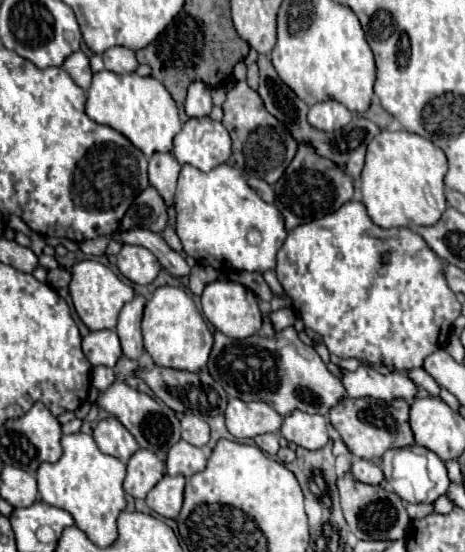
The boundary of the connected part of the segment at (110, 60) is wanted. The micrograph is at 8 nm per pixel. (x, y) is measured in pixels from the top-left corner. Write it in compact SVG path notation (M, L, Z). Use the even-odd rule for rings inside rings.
M122 46L110 48L108 52L102 54L102 58L104 58L106 70L116 72L116 74L130 74L130 72L134 72L138 68L136 54L130 48L122 48Z

